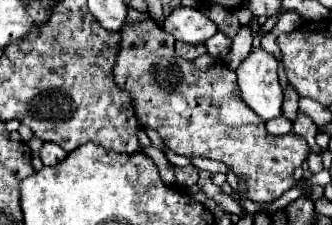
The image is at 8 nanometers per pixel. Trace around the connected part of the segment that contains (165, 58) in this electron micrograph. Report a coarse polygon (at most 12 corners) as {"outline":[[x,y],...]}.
{"outline":[[154,20],[122,26],[116,84],[176,154],[224,162],[248,200],[288,192],[310,154],[268,138],[214,56]]}

